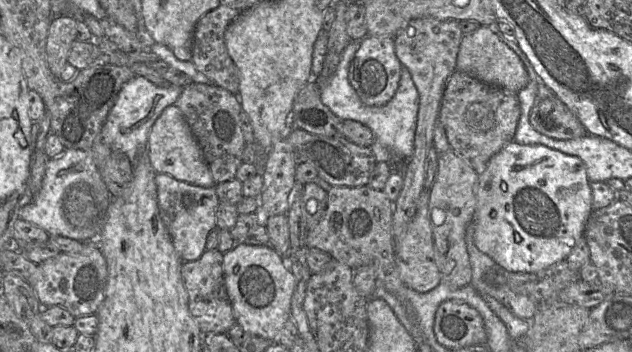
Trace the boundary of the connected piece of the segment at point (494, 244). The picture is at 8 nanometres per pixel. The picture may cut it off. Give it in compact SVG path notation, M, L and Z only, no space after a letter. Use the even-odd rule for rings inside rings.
M514 140L506 144L489 160L486 169L478 177L476 196L477 205L473 216L475 224L474 243L481 252L492 258L497 265L512 272L534 273L566 259L577 240L584 236L587 220L593 211L592 192L586 173L586 166L579 157L565 154L544 145L521 145Z

